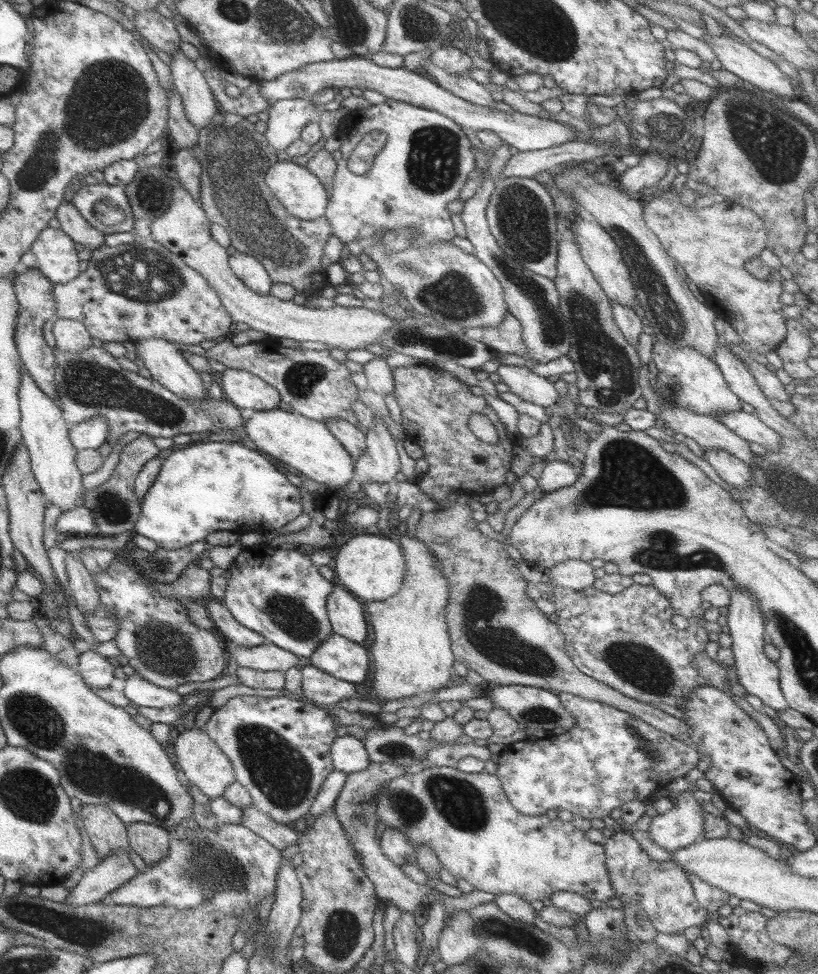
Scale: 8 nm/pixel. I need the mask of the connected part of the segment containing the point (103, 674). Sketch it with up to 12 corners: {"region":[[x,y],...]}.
{"region":[[94,650],[76,669],[91,689],[111,687],[115,666]]}

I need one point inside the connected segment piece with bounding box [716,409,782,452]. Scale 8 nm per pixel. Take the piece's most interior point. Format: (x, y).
(748, 426)

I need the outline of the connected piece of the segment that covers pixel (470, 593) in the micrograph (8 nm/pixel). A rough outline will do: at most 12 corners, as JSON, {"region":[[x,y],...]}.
{"region":[[460,493],[414,532],[448,582],[455,660],[490,686],[571,693],[687,742],[586,676]]}

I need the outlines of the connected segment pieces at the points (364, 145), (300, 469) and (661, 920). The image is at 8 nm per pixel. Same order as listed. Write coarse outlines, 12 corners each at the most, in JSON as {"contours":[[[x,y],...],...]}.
{"contours":[[[366,133],[347,161],[364,175],[383,150],[386,135]],[[280,408],[243,422],[260,453],[345,488],[352,454],[316,422]],[[634,836],[603,843],[614,896],[680,934],[710,918],[688,873]]]}

